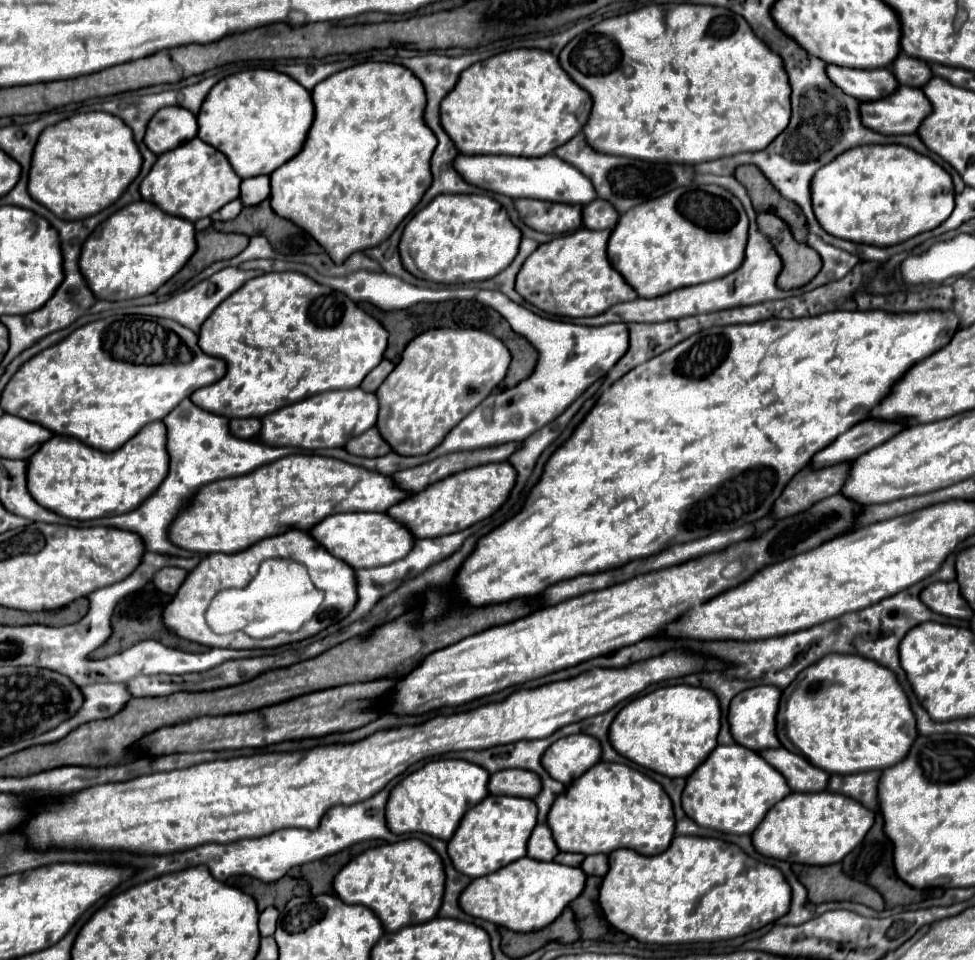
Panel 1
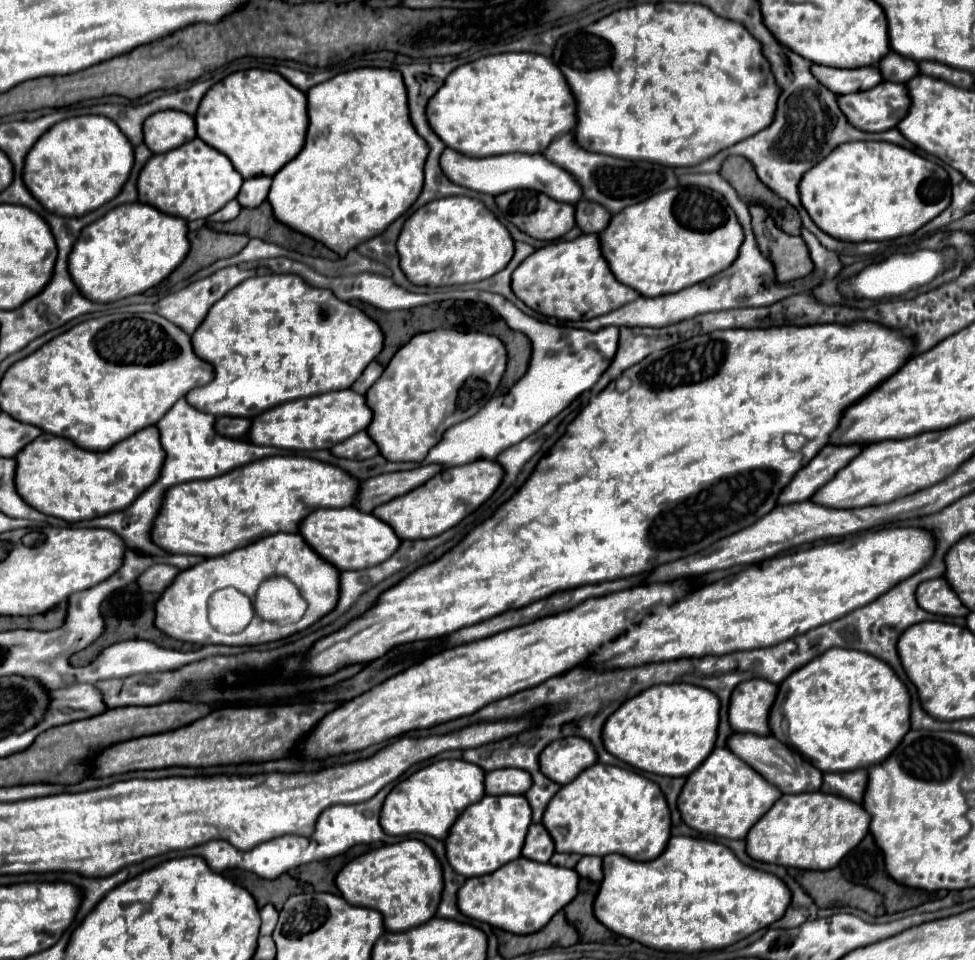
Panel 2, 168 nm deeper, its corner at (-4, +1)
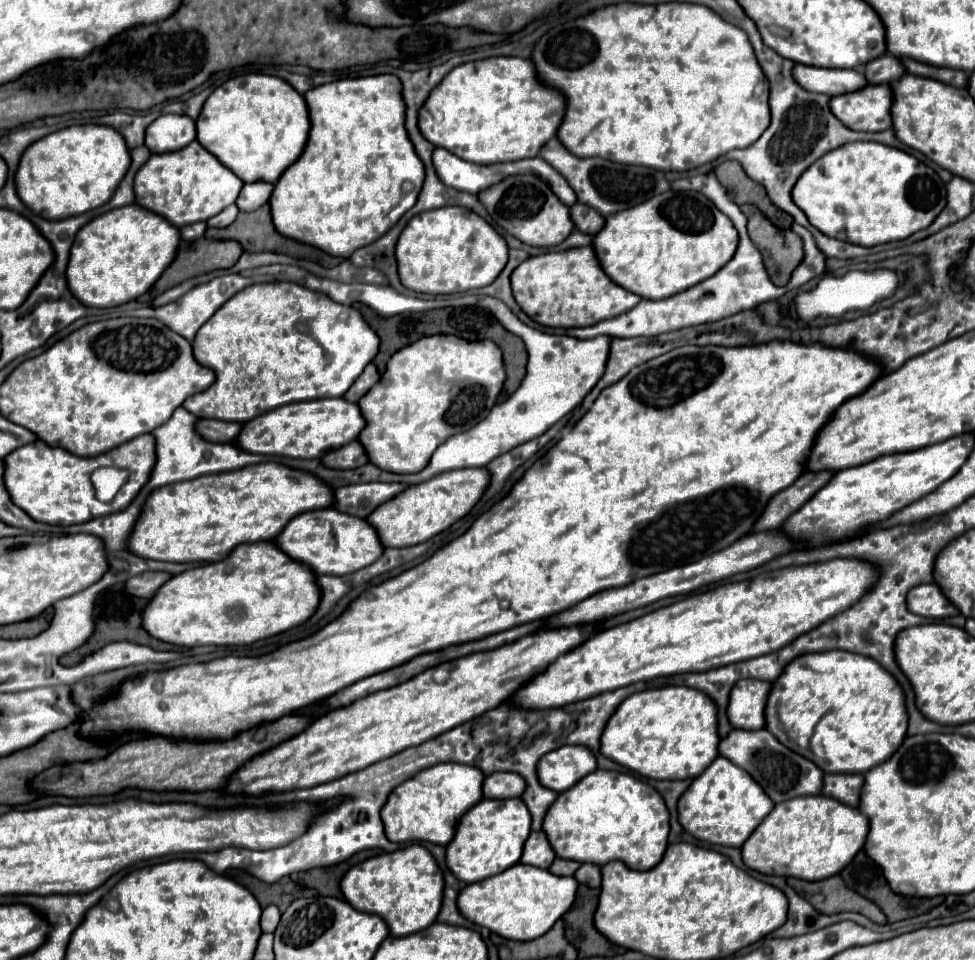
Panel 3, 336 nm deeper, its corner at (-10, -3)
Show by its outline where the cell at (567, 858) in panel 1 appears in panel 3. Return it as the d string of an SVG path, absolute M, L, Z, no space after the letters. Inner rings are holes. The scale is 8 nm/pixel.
M556 858L552 862L552 866L550 866L550 872L556 874L556 876L574 876L574 872L576 872L578 866L580 864L574 862L574 860L560 860L560 858Z

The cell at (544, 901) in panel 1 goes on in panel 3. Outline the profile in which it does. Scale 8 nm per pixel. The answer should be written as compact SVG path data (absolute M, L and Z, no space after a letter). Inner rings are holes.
M518 862L496 876L468 884L458 896L458 910L470 922L486 926L506 939L529 941L546 934L552 924L572 906L576 888L578 884L574 878L556 876L548 870Z

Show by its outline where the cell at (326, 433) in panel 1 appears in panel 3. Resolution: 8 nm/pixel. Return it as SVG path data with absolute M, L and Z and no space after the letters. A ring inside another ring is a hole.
M324 398L310 402L296 402L274 408L242 424L236 446L244 452L288 458L320 458L332 448L340 448L358 438L366 426L360 408L344 398Z

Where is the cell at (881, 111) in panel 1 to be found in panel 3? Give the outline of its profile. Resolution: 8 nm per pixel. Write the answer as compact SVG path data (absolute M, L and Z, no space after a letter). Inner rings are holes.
M888 84L864 88L830 98L832 114L852 130L880 132L892 128L892 90Z

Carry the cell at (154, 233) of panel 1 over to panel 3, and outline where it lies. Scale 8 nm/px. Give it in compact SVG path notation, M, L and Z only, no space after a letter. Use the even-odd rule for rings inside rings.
M130 204L108 210L78 230L66 268L68 290L92 308L112 308L136 300L174 260L178 242L178 228L146 208Z

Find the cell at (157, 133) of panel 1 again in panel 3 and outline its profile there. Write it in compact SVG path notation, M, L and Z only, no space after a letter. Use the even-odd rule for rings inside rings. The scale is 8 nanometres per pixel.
M162 114L146 130L146 146L154 154L174 152L196 140L196 124L184 114Z

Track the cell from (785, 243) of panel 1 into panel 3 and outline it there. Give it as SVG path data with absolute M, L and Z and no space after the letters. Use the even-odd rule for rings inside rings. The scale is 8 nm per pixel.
M744 204L740 210L748 218L748 236L760 250L770 280L776 286L784 286L804 256L800 236L792 230L776 228L758 208L752 208L752 204Z

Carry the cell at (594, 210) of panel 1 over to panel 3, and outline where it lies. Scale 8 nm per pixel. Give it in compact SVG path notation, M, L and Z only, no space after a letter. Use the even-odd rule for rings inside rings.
M580 202L570 206L570 218L576 230L590 234L590 236L594 236L604 226L604 218L594 208L588 208L586 204L580 204Z

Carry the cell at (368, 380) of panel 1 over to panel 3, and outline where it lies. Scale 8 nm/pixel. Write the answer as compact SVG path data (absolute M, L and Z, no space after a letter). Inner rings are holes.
M368 364L366 368L364 368L364 372L358 376L358 380L352 384L352 388L344 394L344 398L346 400L350 400L350 402L358 402L376 382L378 382L378 370L376 370L376 366L374 364Z

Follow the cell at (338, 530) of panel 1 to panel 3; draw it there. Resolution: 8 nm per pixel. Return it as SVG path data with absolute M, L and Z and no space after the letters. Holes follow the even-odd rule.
M334 508L308 510L294 516L294 520L290 520L284 526L284 530L274 538L274 544L292 560L308 564L308 568L316 572L318 576L320 574L332 574L332 576L352 574L376 562L376 558L380 558L384 550L378 540L378 534L372 530L372 526L366 520L344 516L342 512L336 512Z

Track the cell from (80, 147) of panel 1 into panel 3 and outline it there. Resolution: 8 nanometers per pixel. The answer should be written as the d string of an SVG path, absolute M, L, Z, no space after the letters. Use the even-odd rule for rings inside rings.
M84 124L52 132L30 144L16 170L16 192L24 204L48 220L84 214L106 204L130 166L122 134L110 126Z

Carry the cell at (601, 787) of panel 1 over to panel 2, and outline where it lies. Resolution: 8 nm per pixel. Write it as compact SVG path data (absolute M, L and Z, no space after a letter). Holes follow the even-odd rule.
M600 762L558 790L544 812L542 824L550 832L558 852L576 852L582 856L618 852L646 862L658 858L670 840L670 808L660 786L634 770Z

